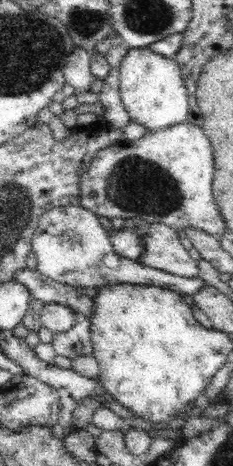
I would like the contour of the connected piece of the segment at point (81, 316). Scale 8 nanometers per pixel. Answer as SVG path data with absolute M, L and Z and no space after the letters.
M79 313L74 326L67 332L54 334L51 344L56 355L71 360L82 355L92 355L91 319L84 313Z

